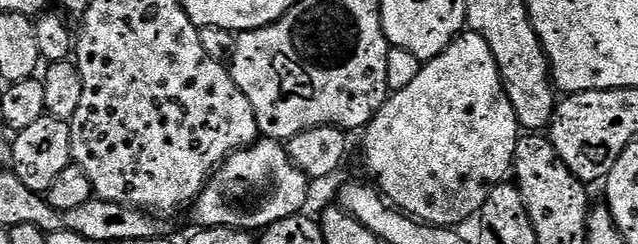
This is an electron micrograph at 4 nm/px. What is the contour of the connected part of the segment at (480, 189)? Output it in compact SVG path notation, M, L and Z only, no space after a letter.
M466 30L459 34L436 59L425 61L420 74L416 74L416 79L409 86L404 86L404 90L387 95L381 110L366 125L364 135L366 137L362 140L362 152L366 155L366 168L378 179L376 187L379 193L399 212L413 216L414 219L421 220L424 224L434 224L437 228L454 228L462 226L458 224L464 223L469 216L470 219L477 217L491 190L511 175L516 142L520 135L520 125L512 110L512 102L508 102L506 92L502 89L502 79L498 73L496 58L492 54L488 42L484 42L484 38L480 38L480 34Z

